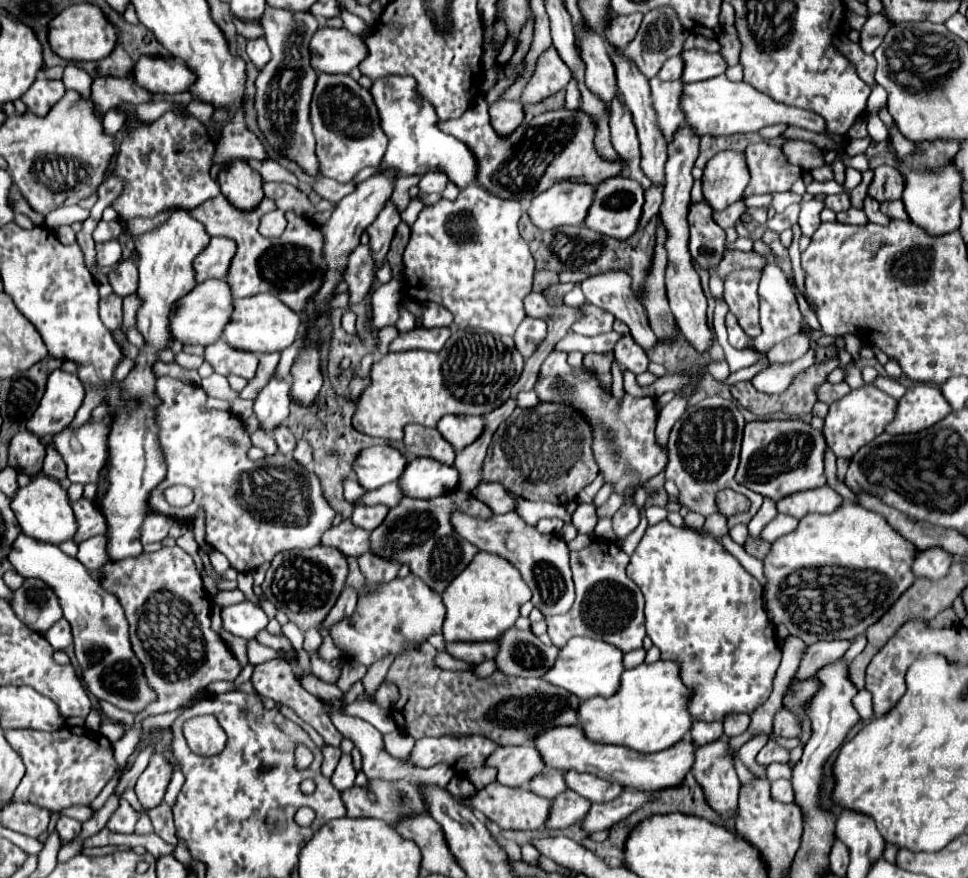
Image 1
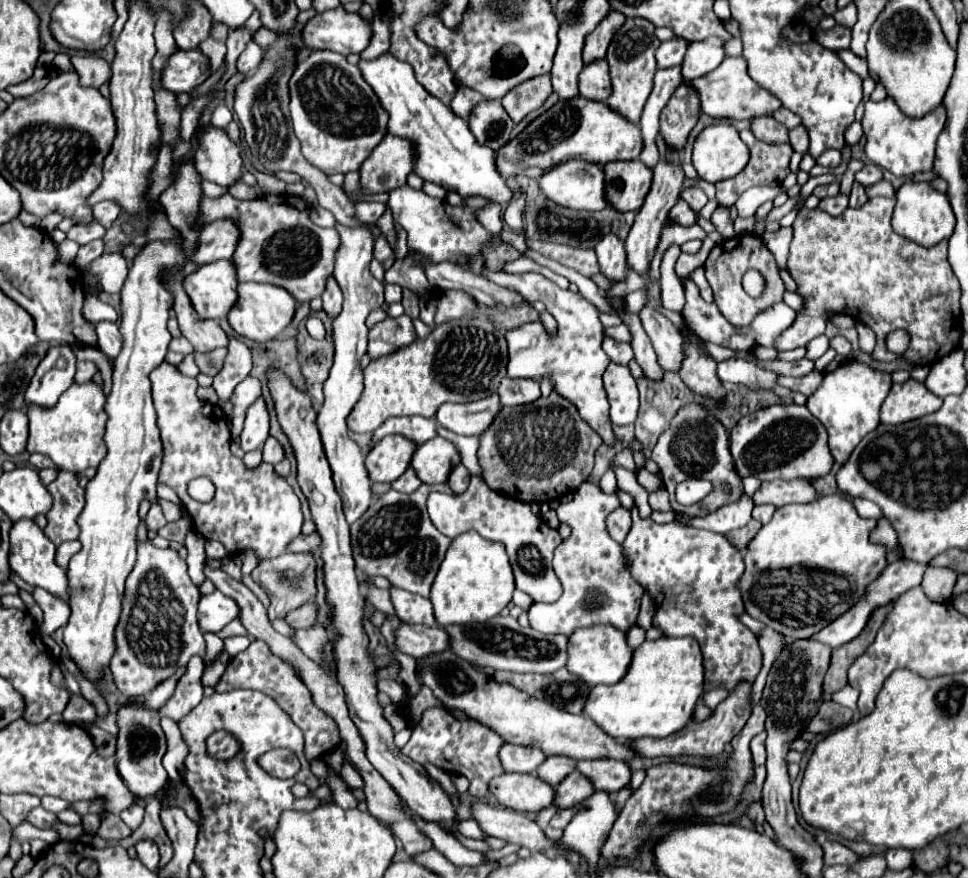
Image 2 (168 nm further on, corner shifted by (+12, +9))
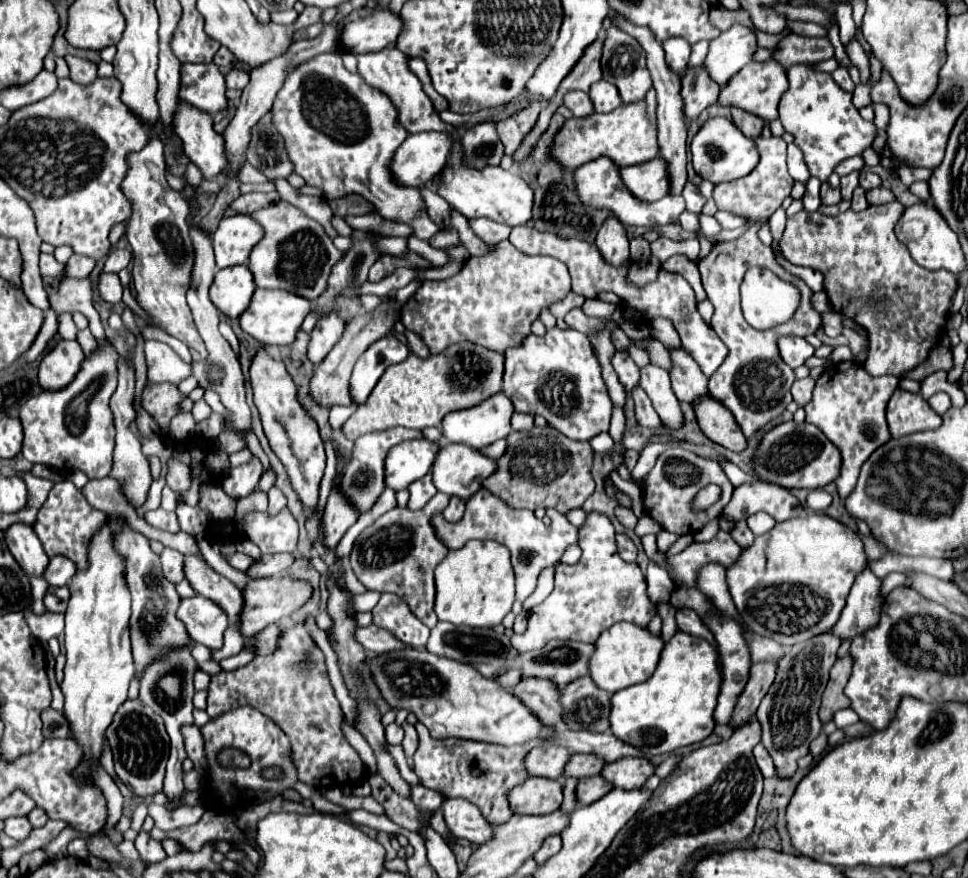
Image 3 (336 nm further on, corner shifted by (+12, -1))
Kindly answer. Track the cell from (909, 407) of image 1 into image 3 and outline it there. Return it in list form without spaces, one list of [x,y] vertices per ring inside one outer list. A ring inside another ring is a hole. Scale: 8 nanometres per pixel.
[[[896,389],[888,403],[888,427],[894,439],[910,435],[914,431],[938,429],[942,425],[942,417],[928,405],[928,401],[904,389]]]

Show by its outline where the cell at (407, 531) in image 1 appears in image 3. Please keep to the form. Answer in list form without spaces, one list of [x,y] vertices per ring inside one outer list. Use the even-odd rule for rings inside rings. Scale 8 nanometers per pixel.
[[[438,493],[420,511],[396,507],[380,515],[370,527],[366,527],[360,533],[350,553],[350,567],[368,591],[398,595],[402,601],[408,603],[412,613],[426,627],[434,627],[434,623],[438,621],[434,613],[434,569],[450,551],[444,545],[444,541],[436,535],[430,519],[442,513],[448,501],[448,495]]]

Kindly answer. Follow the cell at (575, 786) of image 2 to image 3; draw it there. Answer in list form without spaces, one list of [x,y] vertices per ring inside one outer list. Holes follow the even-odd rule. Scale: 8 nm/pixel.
[[[592,775],[592,777],[582,777],[578,781],[578,789],[576,789],[576,795],[578,799],[584,803],[584,805],[590,805],[598,799],[602,799],[608,791],[612,791],[612,783],[602,779],[602,775]]]

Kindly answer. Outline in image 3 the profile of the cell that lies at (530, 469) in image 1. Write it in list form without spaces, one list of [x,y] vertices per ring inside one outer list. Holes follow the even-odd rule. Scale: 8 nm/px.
[[[550,425],[530,433],[510,433],[508,451],[498,459],[498,471],[486,479],[484,487],[494,491],[500,499],[506,499],[518,509],[556,509],[566,515],[572,509],[584,505],[588,495],[594,491],[594,479],[590,475],[592,467],[592,447],[590,443],[578,443],[564,439],[564,435],[544,435],[544,431],[554,431]]]

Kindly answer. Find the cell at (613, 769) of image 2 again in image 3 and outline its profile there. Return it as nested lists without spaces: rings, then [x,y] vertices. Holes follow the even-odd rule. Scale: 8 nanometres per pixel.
[[[622,757],[604,767],[602,775],[614,783],[614,787],[642,787],[648,777],[654,775],[654,765],[644,757]]]

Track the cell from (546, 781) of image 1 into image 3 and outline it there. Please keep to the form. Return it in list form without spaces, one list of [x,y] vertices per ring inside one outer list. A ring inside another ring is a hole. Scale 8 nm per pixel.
[[[578,753],[570,757],[570,763],[566,765],[564,777],[586,777],[586,775],[598,775],[602,767],[606,765],[604,757],[590,755],[590,753]]]

